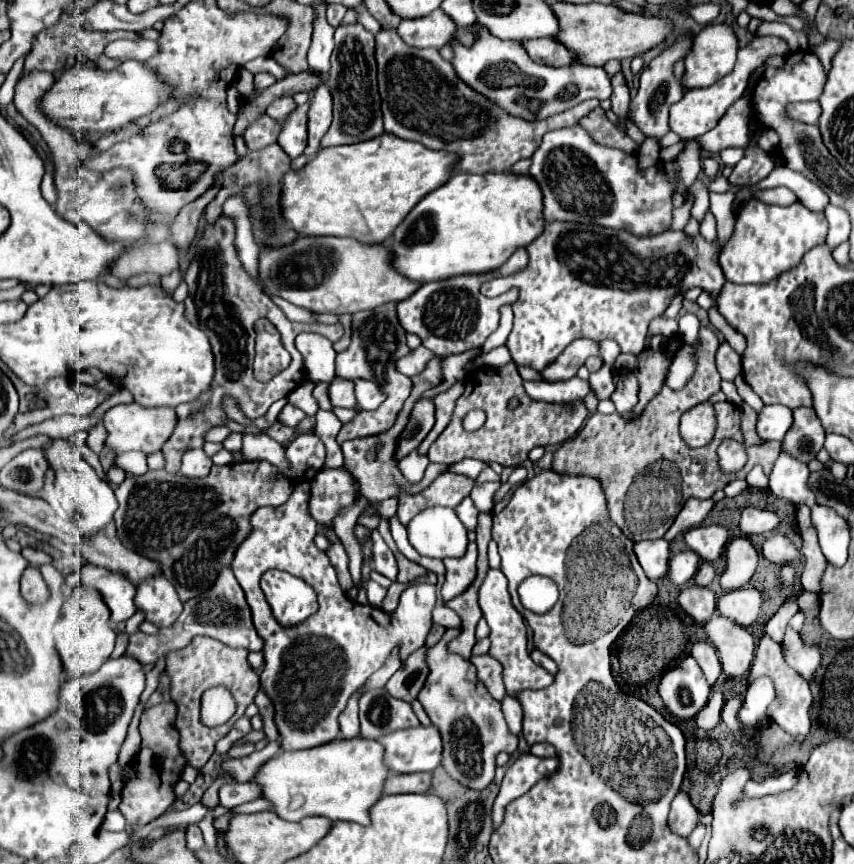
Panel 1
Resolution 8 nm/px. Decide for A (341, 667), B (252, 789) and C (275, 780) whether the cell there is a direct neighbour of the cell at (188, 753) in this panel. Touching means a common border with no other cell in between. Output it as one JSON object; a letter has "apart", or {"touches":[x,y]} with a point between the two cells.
{"A":{"touches":[259,679]},"B":"apart","C":"apart"}

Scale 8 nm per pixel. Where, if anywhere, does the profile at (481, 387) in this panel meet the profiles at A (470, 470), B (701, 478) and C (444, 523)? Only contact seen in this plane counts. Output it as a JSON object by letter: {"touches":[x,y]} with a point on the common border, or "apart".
{"A":{"touches":[469,458]},"B":{"touches":[572,436]},"C":"apart"}

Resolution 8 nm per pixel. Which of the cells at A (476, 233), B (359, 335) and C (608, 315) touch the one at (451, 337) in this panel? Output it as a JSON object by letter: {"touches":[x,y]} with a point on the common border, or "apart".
{"A":{"touches":[475,273]},"B":{"touches":[398,320]},"C":{"touches":[527,263]}}

